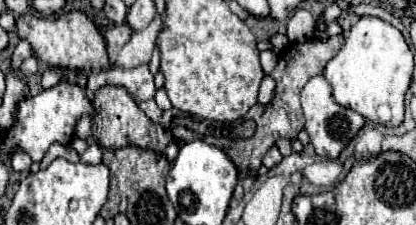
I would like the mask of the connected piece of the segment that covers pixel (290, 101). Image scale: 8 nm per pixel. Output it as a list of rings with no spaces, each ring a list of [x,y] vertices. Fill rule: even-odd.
[[[334,35],[328,41],[304,41],[304,43],[292,43],[286,53],[280,57],[276,69],[272,71],[272,79],[276,81],[276,99],[272,105],[268,107],[260,107],[256,105],[252,109],[258,111],[258,119],[256,119],[256,133],[246,141],[244,147],[226,147],[228,157],[234,161],[234,165],[238,169],[246,169],[250,167],[252,177],[256,177],[258,167],[262,165],[262,157],[266,155],[266,151],[282,137],[290,137],[294,139],[302,129],[304,129],[304,115],[302,115],[302,107],[300,107],[300,89],[308,83],[310,77],[314,75],[322,75],[326,63],[340,51],[340,47],[344,45],[344,35]]]

